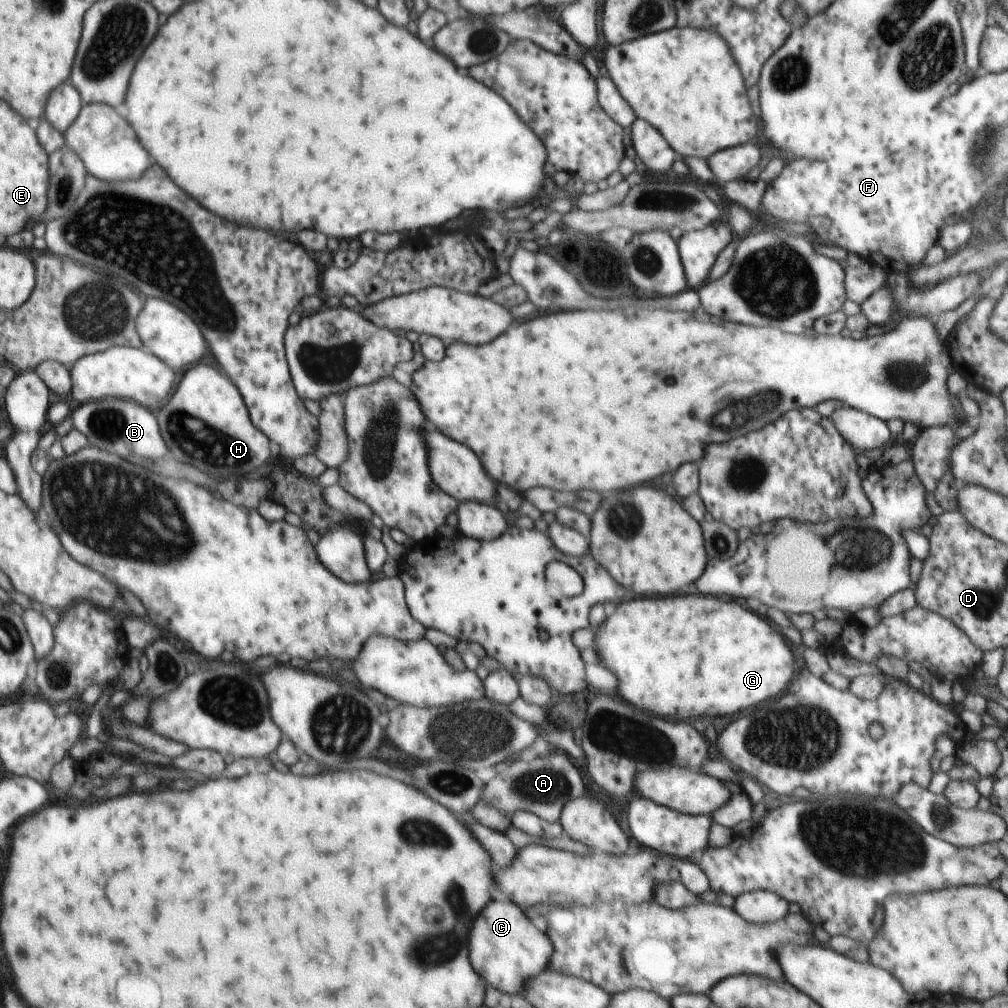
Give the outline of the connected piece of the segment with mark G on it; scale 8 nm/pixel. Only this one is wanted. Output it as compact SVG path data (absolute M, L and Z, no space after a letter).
M672 596L672 598L638 598L638 600L630 600L630 602L622 602L614 614L612 620L610 616L604 620L604 624L598 628L596 632L596 652L600 654L600 662L602 666L606 666L610 672L614 672L618 682L618 694L624 702L638 706L640 710L646 710L650 714L662 716L662 718L670 718L670 720L690 720L696 716L732 716L740 710L752 708L776 694L780 694L790 678L794 676L794 655L791 646L788 646L778 627L772 624L769 620L764 620L748 610L744 610L742 606L738 606L736 602L728 602L724 598L714 598L714 596Z

